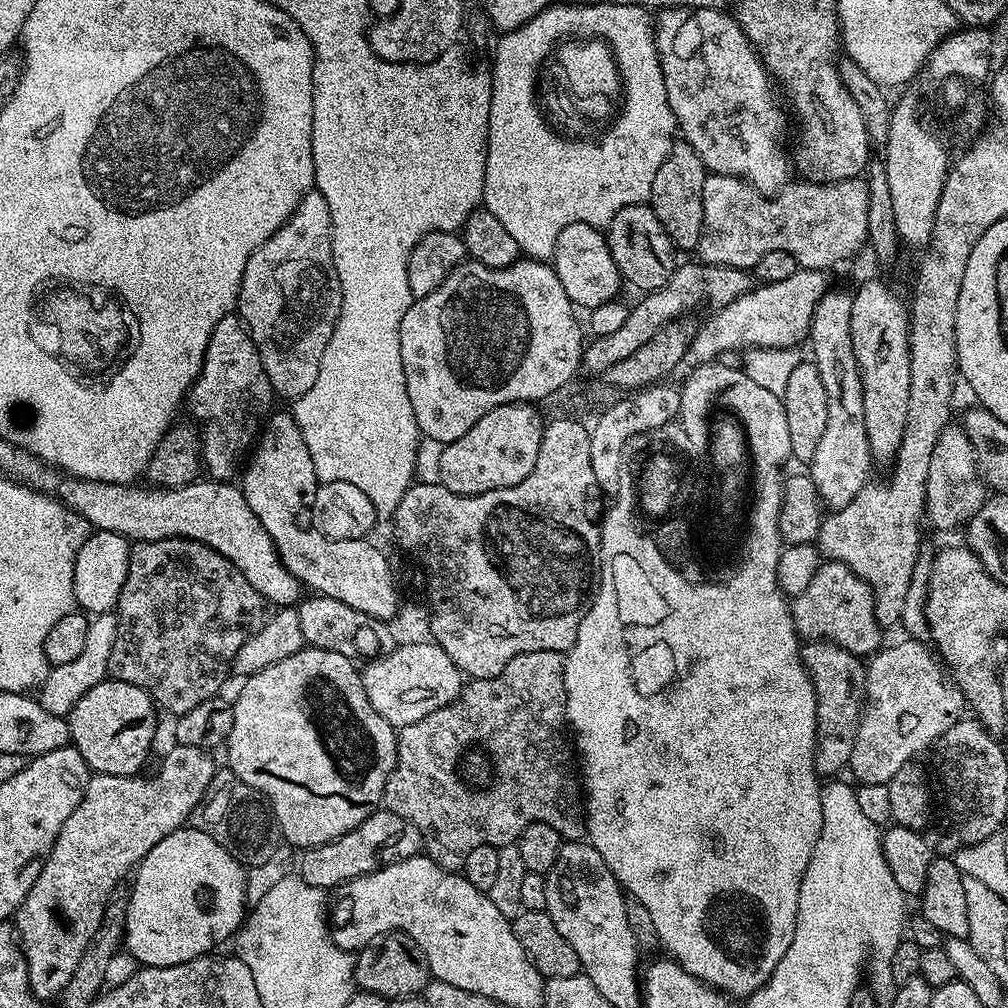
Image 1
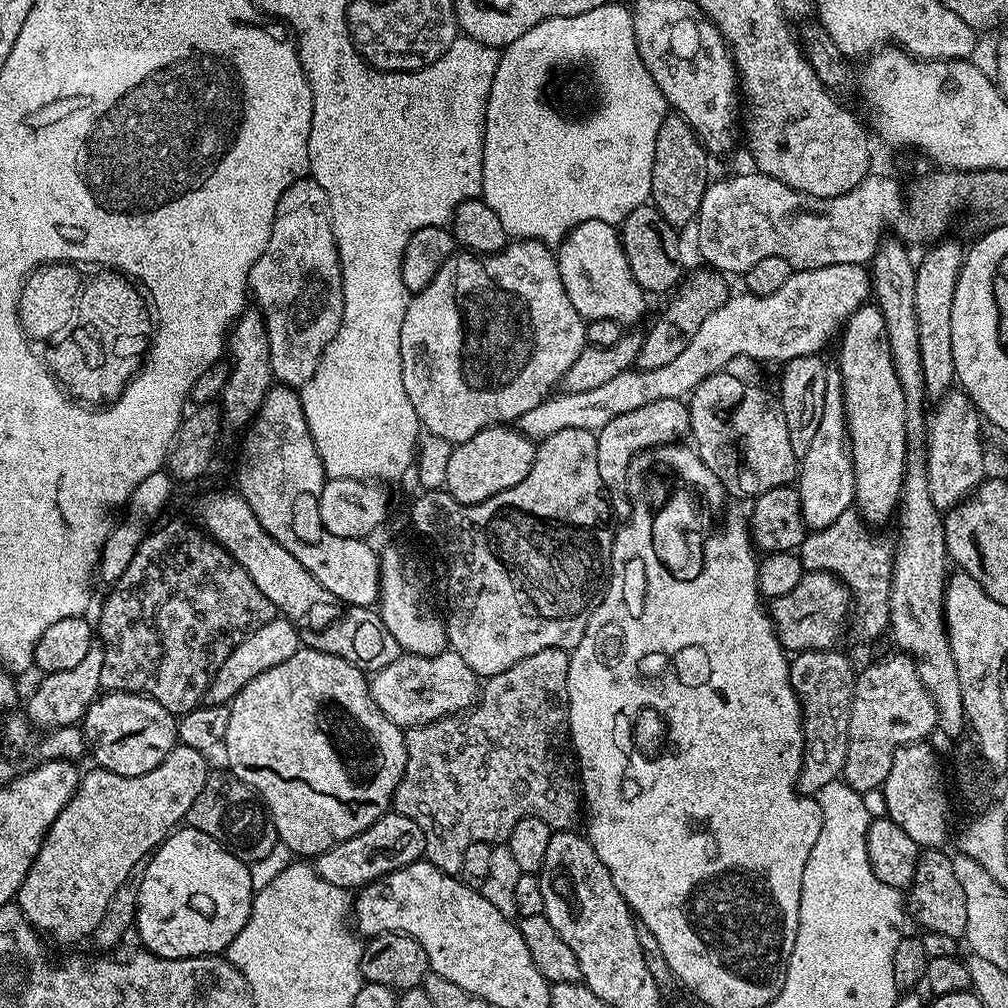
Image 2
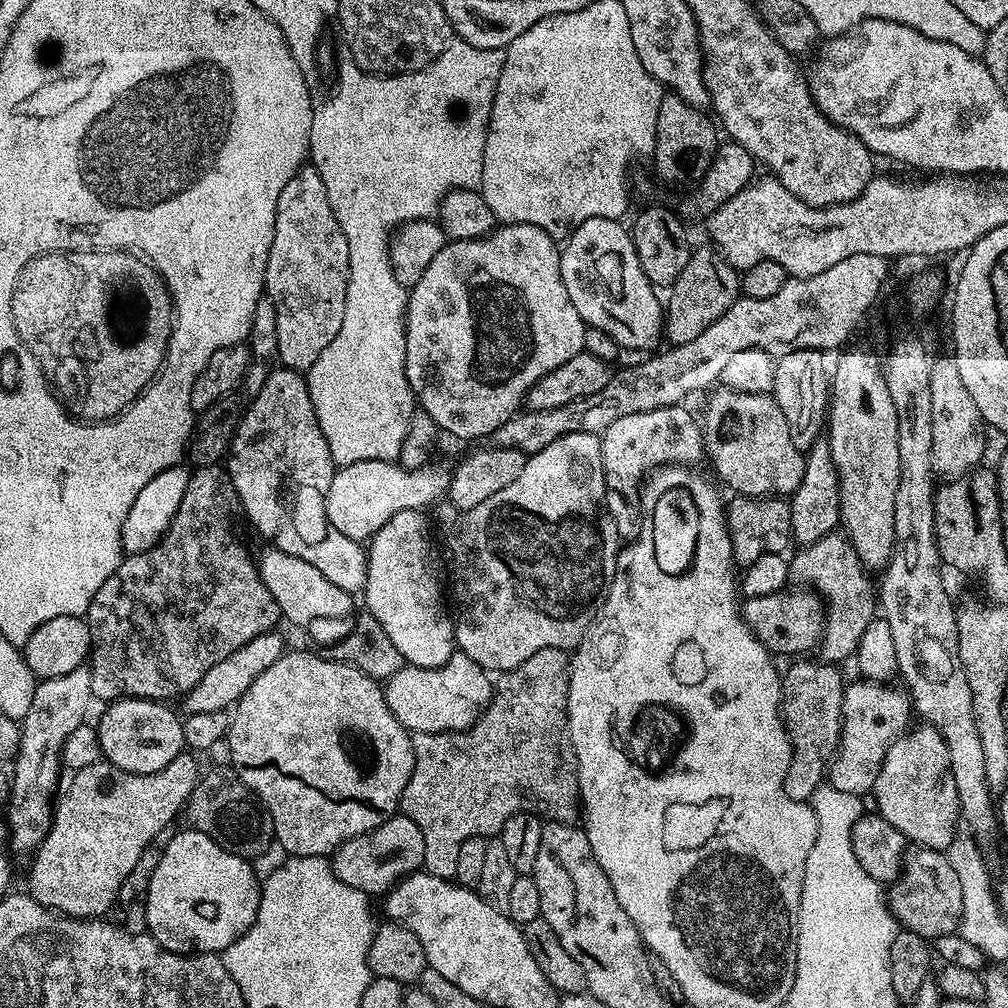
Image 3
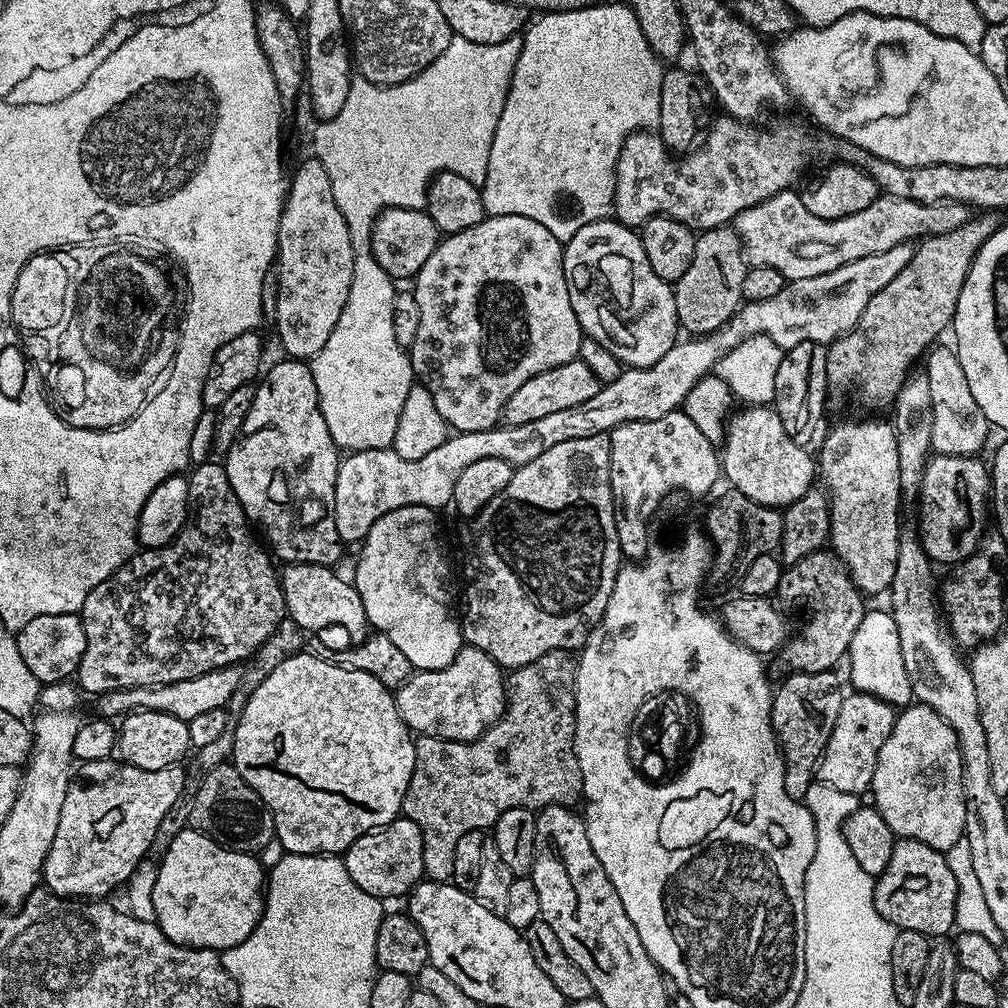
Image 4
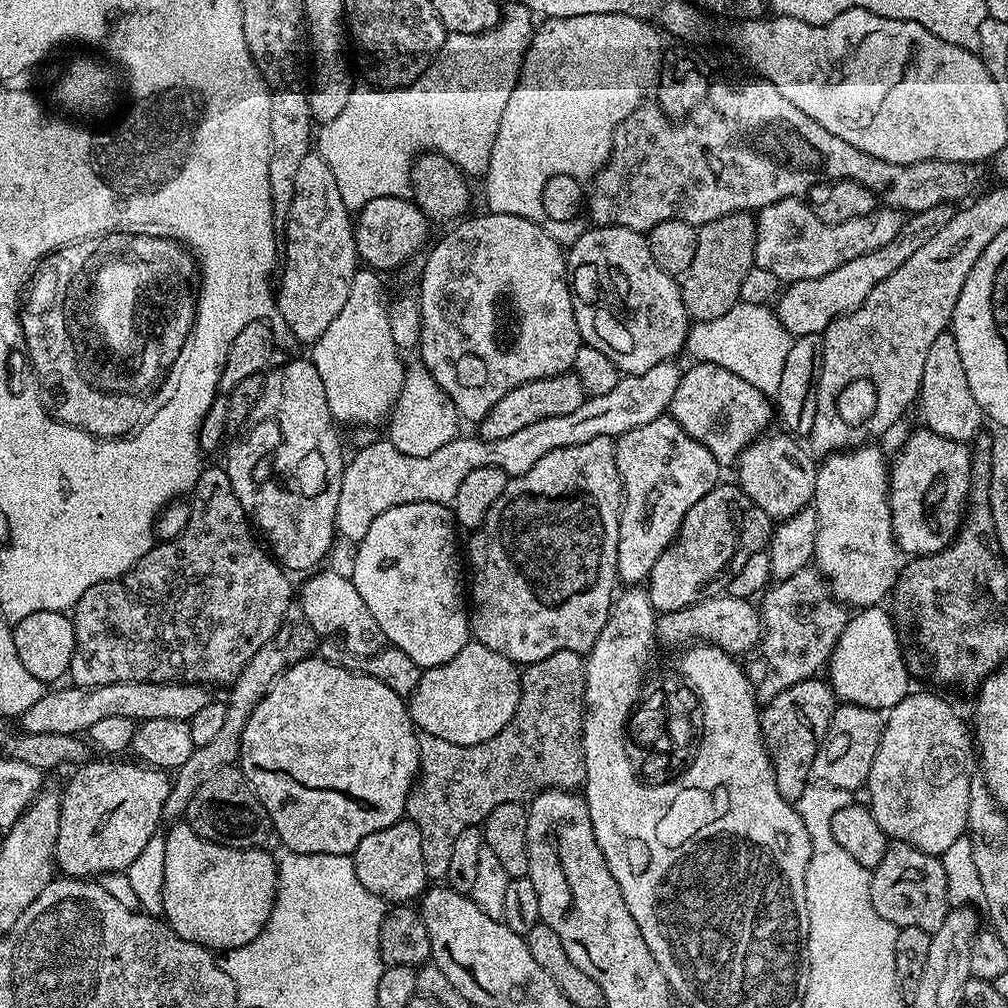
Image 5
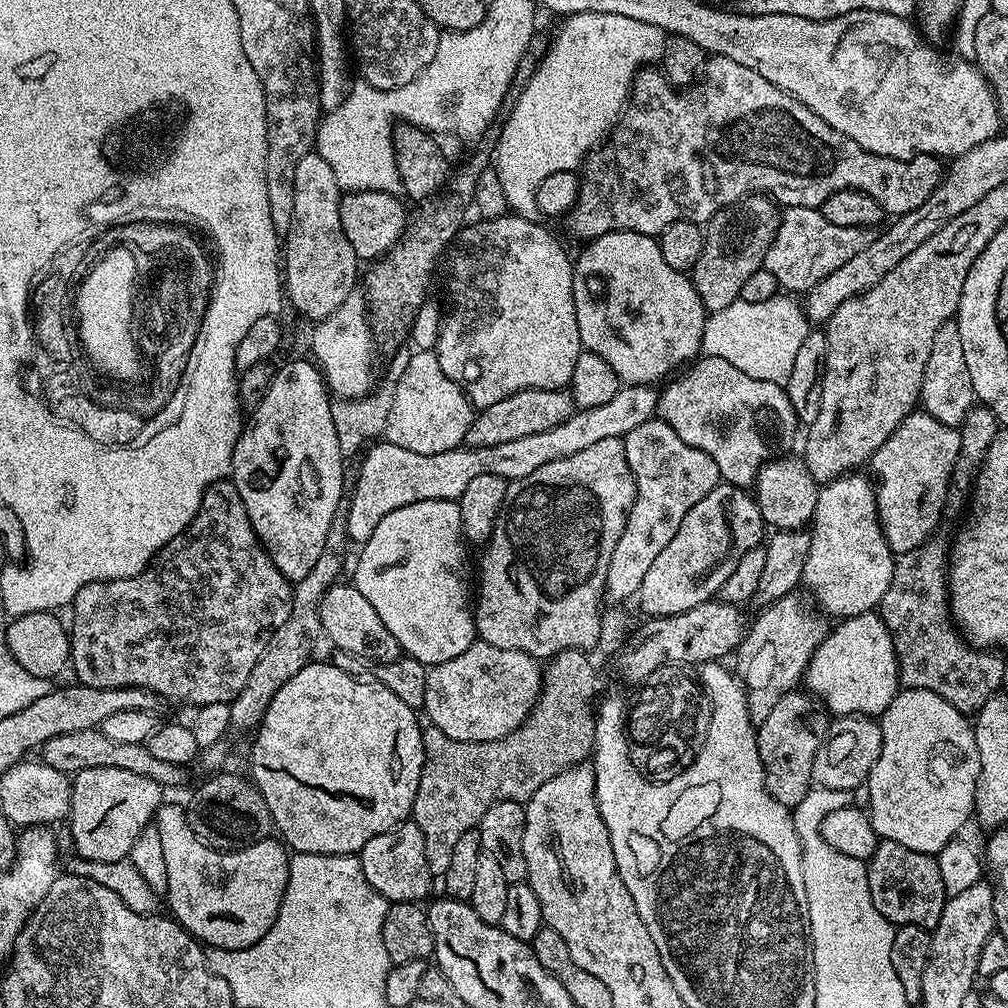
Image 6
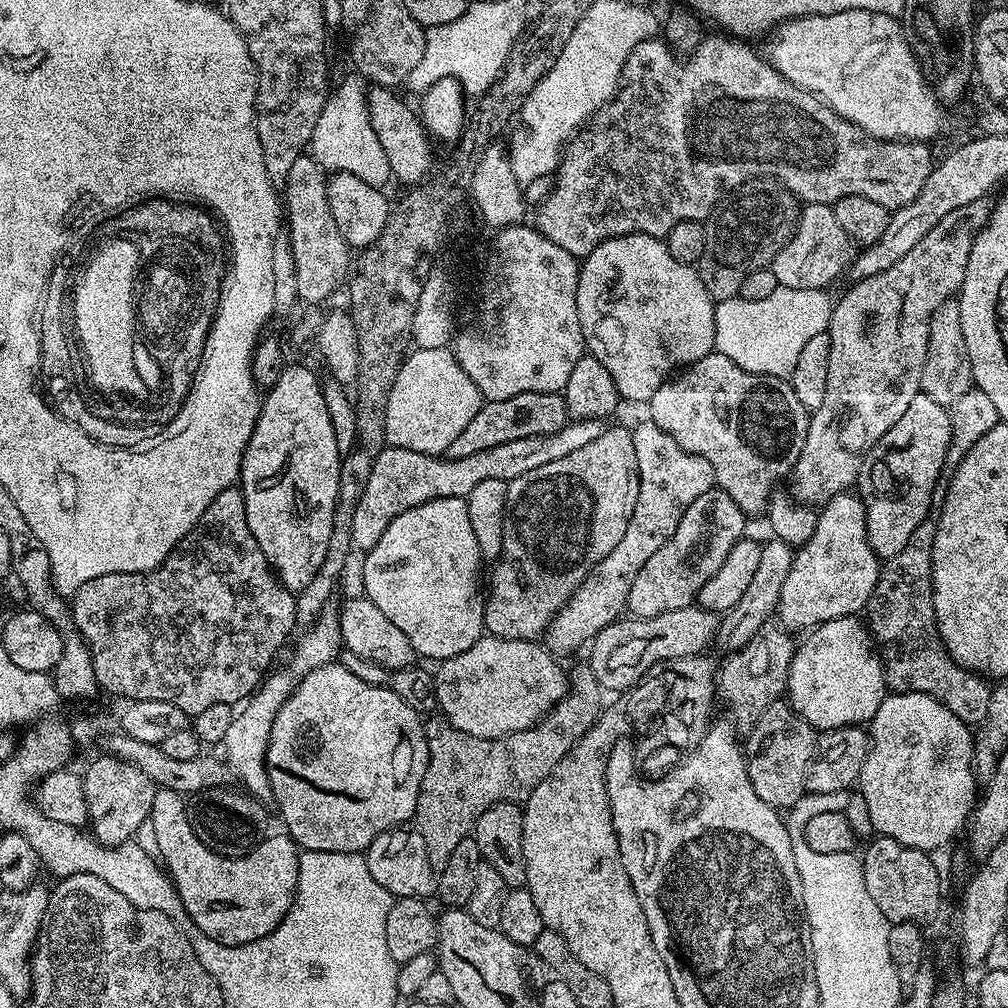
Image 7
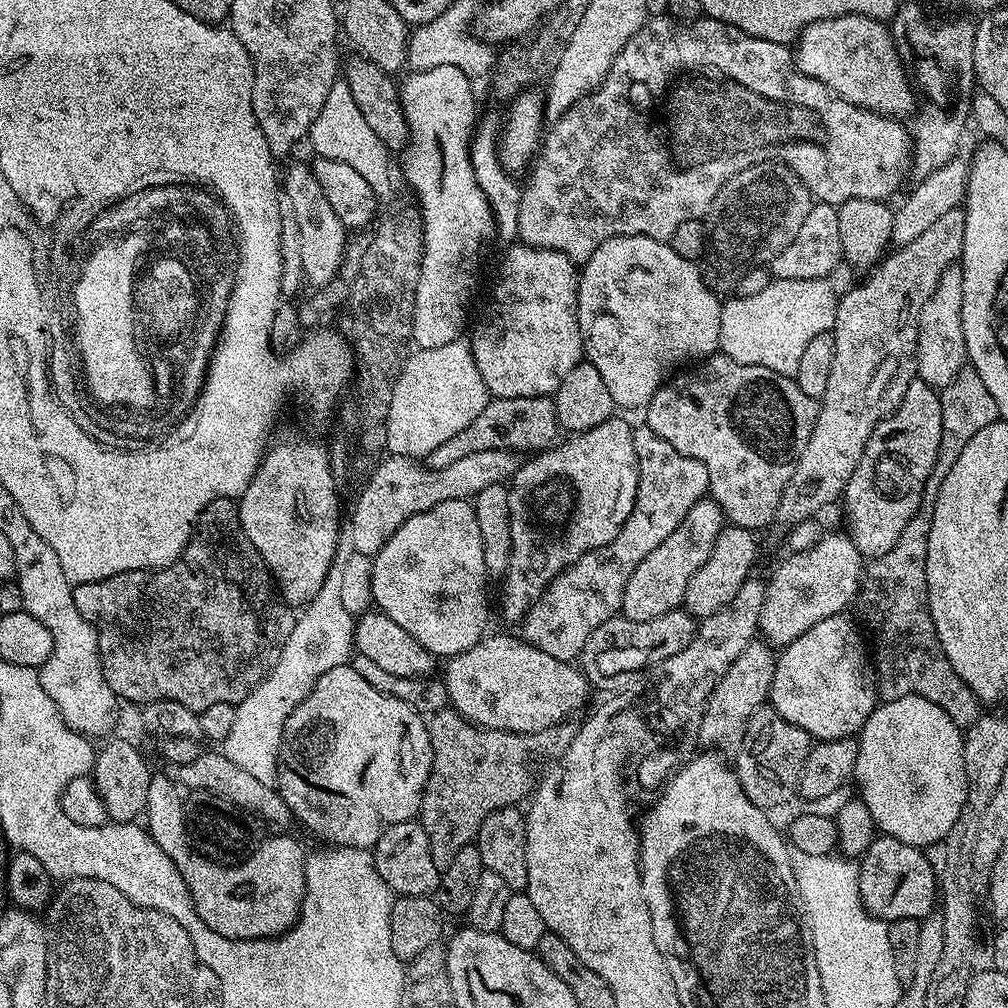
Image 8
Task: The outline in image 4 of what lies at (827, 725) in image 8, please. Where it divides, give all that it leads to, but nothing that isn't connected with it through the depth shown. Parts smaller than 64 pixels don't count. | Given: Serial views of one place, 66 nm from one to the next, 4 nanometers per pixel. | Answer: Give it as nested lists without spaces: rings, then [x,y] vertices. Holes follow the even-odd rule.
[[[880,608],[865,611],[858,630],[850,638],[846,665],[848,676],[852,679],[851,687],[857,692],[865,692],[893,706],[907,706],[913,703],[912,679],[902,662],[902,646],[898,642],[898,626],[891,611]]]

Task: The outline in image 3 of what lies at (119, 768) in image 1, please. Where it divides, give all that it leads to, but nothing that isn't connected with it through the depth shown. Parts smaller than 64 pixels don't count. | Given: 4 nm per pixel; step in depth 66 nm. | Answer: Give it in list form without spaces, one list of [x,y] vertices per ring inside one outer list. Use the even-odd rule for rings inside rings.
[[[125,698],[113,700],[95,725],[103,759],[130,774],[161,772],[174,758],[185,751],[184,721],[168,709],[167,703],[158,700]]]

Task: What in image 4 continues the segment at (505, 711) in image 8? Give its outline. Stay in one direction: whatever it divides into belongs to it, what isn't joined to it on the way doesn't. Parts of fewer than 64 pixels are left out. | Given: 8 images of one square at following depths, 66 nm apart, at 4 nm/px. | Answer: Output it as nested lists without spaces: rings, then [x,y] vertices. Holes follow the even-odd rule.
[[[465,646],[442,670],[413,671],[394,695],[398,714],[413,733],[443,740],[477,740],[504,713],[506,676],[485,652]]]

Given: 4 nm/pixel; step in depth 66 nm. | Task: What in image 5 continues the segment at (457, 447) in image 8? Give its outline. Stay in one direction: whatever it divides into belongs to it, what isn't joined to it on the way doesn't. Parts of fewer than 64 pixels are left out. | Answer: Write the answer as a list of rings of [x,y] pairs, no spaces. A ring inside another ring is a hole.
[[[572,370],[550,378],[538,378],[534,382],[526,382],[510,390],[510,394],[504,395],[502,402],[494,402],[490,414],[486,414],[486,418],[479,421],[479,439],[497,440],[506,438],[509,434],[518,434],[518,430],[531,426],[534,422],[542,422],[542,418],[558,418],[562,414],[578,410],[584,399],[586,393],[582,382]]]

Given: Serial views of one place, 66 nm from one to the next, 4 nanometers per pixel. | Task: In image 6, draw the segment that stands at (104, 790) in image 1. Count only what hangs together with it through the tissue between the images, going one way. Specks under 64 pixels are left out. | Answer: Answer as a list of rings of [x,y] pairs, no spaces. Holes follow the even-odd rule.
[[[94,766],[90,770],[82,770],[71,777],[72,782],[72,844],[76,847],[75,855],[81,860],[94,862],[118,862],[128,860],[131,848],[148,824],[153,823],[156,812],[162,803],[162,789],[158,782],[150,778],[142,778],[142,774],[134,774],[130,770],[118,770],[118,766]]]

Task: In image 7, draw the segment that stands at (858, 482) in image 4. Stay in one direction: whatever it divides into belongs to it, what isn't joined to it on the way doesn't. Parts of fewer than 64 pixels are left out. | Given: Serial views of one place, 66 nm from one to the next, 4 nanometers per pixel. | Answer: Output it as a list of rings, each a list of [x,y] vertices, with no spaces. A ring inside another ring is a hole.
[[[851,491],[839,492],[819,509],[814,534],[795,549],[775,615],[785,629],[811,630],[834,618],[863,613],[881,567],[882,561],[868,541],[864,501]]]

